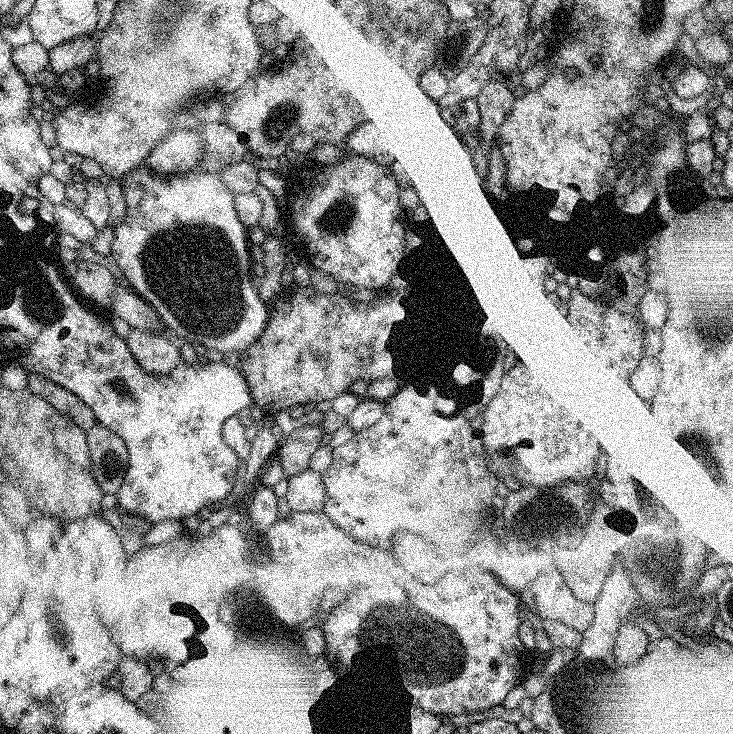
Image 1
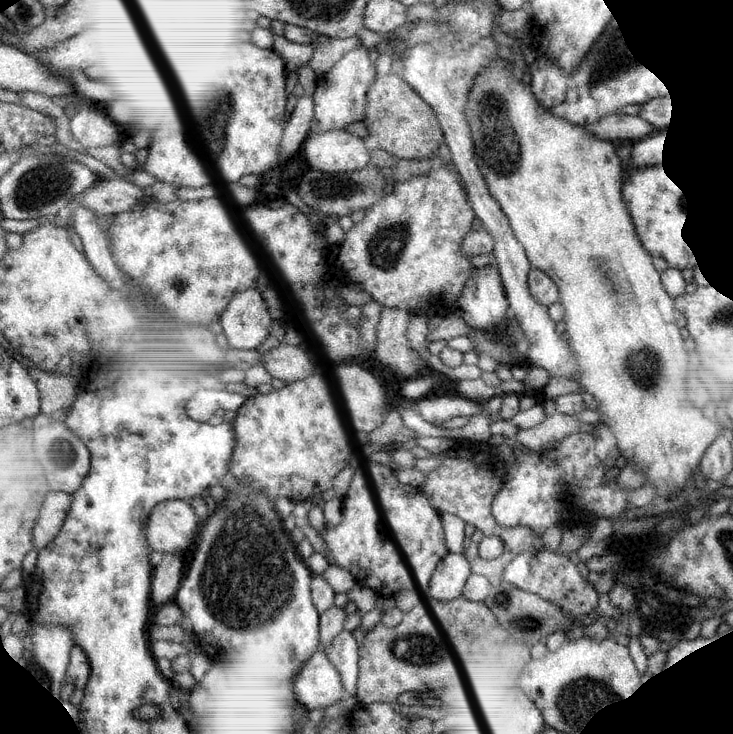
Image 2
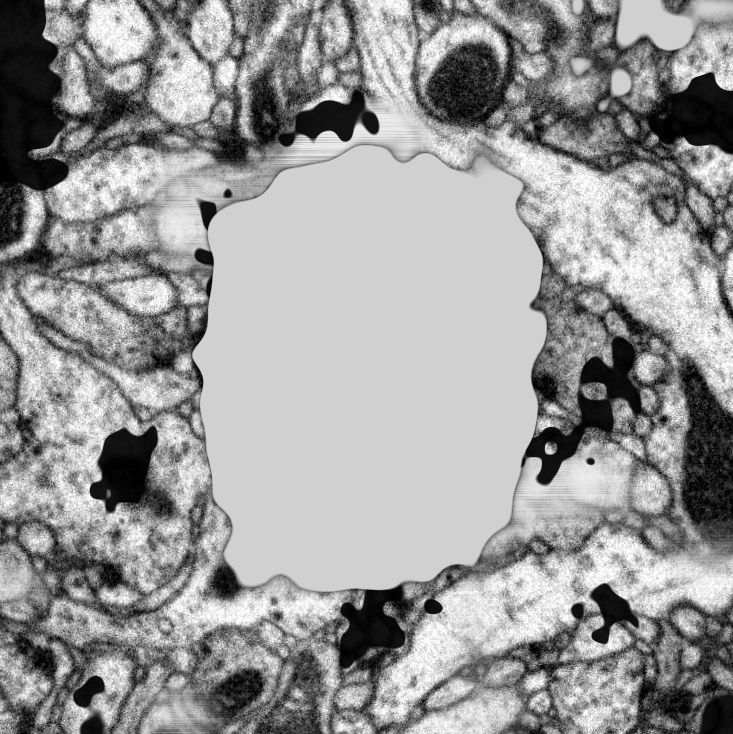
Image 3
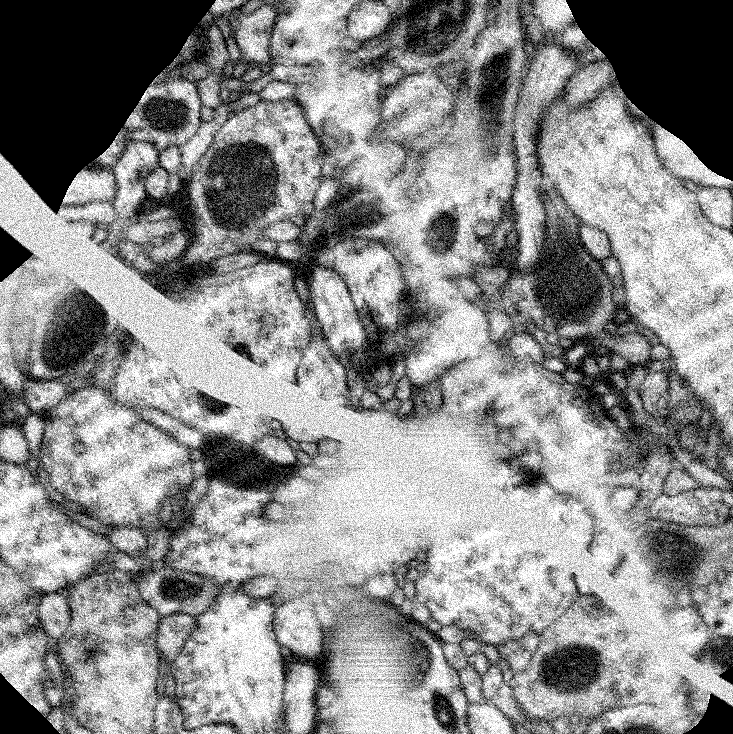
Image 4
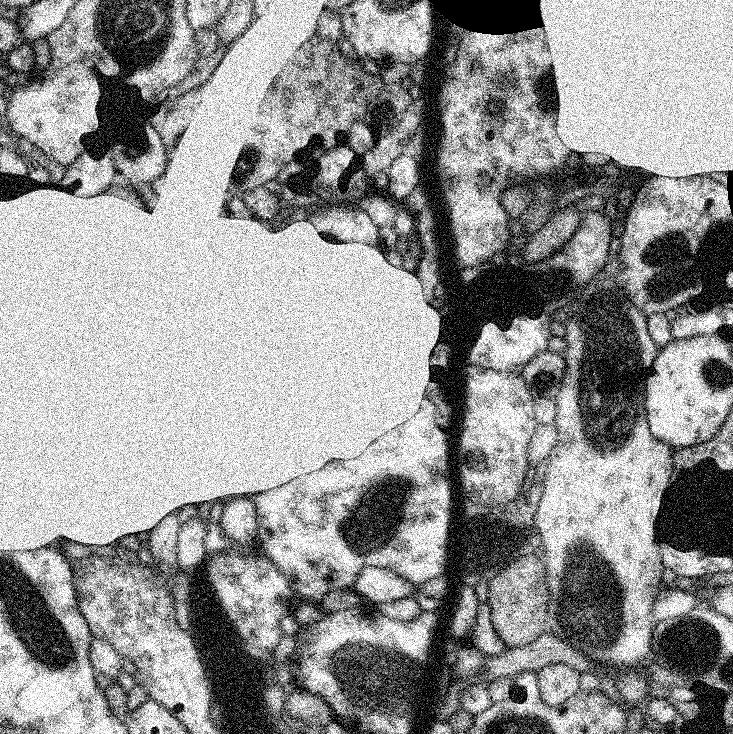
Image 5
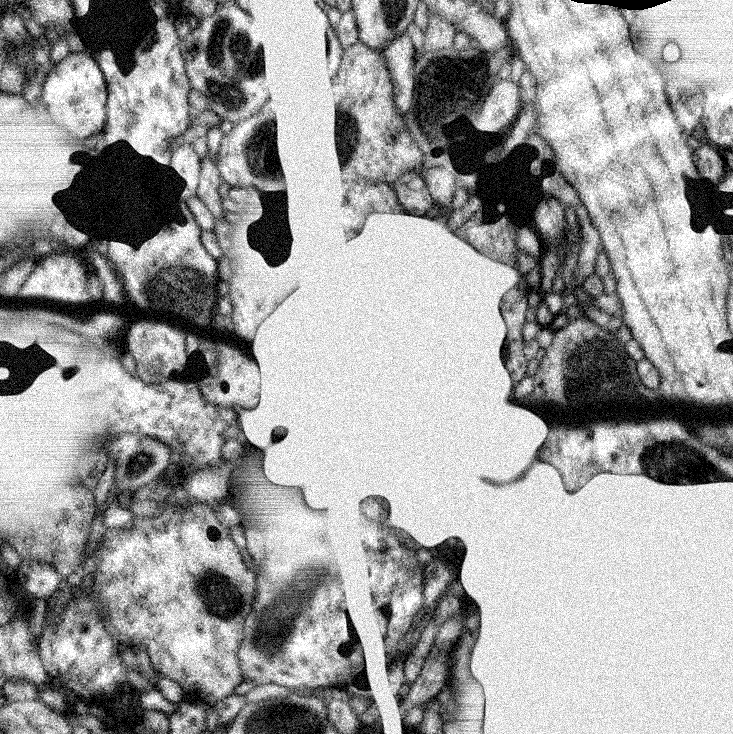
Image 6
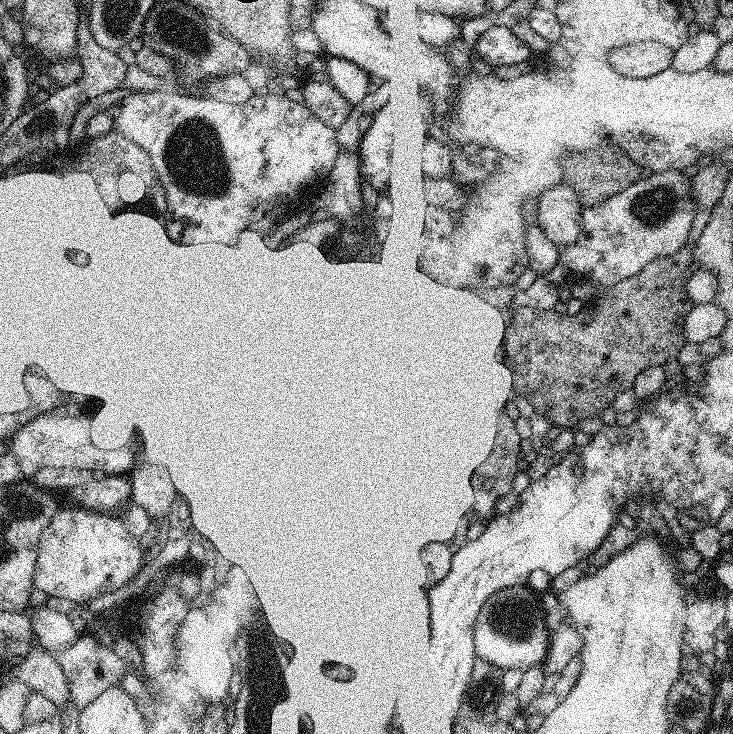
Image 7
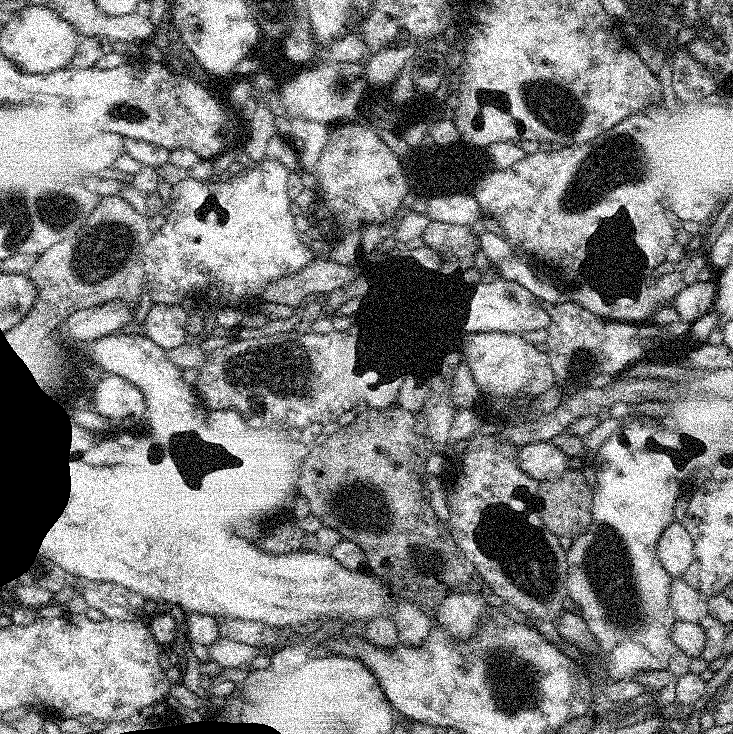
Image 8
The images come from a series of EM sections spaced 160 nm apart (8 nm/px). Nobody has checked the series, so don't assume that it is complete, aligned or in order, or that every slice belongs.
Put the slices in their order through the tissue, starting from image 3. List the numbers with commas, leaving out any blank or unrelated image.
3, 7, 8, 6, 4, 2, 1, 5

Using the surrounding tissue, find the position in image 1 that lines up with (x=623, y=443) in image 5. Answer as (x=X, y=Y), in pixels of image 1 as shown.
(x=732, y=374)

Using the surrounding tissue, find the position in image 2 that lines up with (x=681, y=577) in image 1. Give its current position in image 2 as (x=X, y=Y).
(x=477, y=38)

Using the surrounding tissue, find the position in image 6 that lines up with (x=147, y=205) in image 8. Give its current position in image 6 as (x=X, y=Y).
(x=242, y=194)

